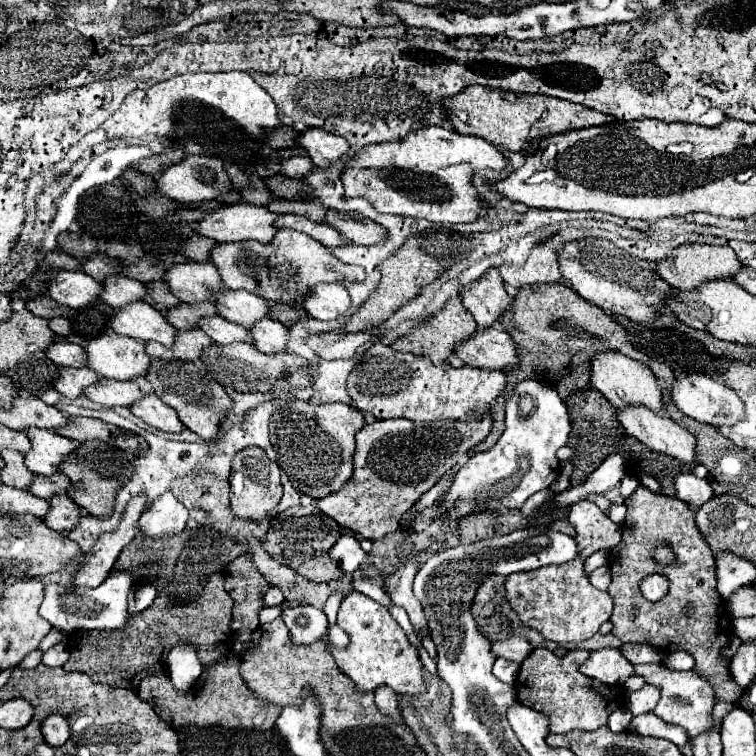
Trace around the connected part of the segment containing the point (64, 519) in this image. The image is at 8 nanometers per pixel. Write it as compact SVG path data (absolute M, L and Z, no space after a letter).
M58 495L58 499L50 499L48 503L50 503L50 511L42 519L46 527L62 533L78 523L80 507L68 495Z

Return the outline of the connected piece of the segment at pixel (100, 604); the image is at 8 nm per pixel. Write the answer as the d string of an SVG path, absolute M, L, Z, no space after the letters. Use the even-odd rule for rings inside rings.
M114 569L96 589L90 587L78 587L78 585L58 585L58 583L44 583L44 601L40 607L40 615L56 629L62 629L64 633L76 631L76 629L124 629L128 621L126 611L126 595L132 587L134 575L132 569ZM60 593L66 593L60 599Z

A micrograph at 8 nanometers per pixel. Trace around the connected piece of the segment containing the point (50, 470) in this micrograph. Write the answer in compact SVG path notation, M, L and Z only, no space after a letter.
M28 427L26 435L30 439L30 451L22 455L26 467L30 467L36 475L54 475L62 459L76 449L74 441L58 435L56 431Z

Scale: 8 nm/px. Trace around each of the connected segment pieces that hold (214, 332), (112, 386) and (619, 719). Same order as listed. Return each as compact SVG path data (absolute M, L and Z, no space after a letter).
M220 315L200 319L200 321L198 321L198 327L200 327L214 343L220 343L220 345L228 345L228 343L234 343L234 341L246 341L246 343L252 341L248 329L244 329L242 325L230 323L230 321L226 321L224 317L220 317Z
M100 379L98 385L86 387L84 395L90 401L100 403L104 407L116 407L116 405L128 407L130 403L140 399L144 393L132 381L122 383L122 381L112 381L112 379Z
M628 709L612 711L612 713L610 713L610 719L608 719L608 727L610 727L610 731L614 731L614 733L624 731L624 729L630 725L632 717L634 717L634 715L632 715Z

